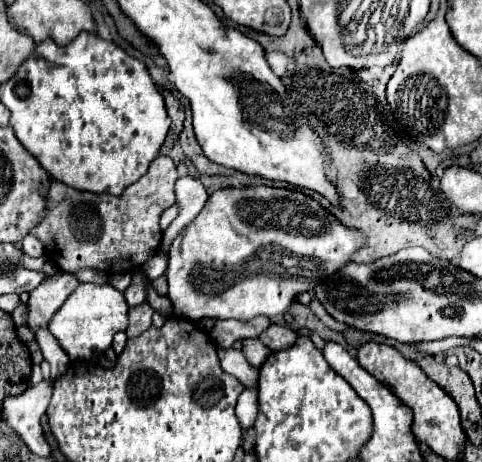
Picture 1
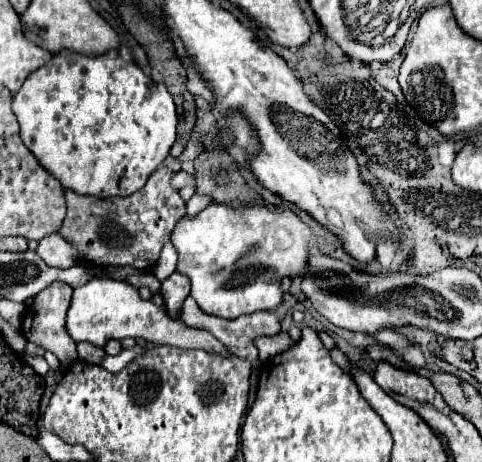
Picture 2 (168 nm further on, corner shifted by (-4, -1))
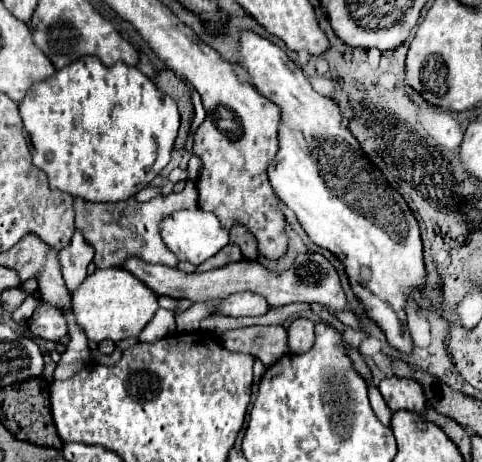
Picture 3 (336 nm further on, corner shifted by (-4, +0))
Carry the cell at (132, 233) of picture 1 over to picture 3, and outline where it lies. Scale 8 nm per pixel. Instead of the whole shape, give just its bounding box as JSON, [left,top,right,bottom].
[75,180,197,268]

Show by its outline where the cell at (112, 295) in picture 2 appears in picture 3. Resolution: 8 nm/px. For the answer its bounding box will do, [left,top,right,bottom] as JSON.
[71,268,159,342]

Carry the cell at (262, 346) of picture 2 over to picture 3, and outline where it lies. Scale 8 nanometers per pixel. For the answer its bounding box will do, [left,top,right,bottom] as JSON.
[289,318,315,354]

